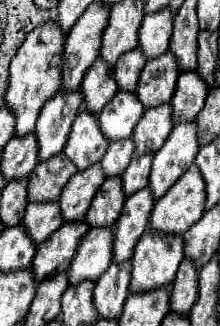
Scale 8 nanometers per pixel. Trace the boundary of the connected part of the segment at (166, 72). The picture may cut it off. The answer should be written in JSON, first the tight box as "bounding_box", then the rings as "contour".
{"bounding_box":[136,52,180,108],"contour":[[[164,52],[164,56],[148,60],[136,88],[136,94],[144,108],[154,108],[170,102],[178,74],[180,66],[176,64],[176,56],[172,56],[172,52]]]}

